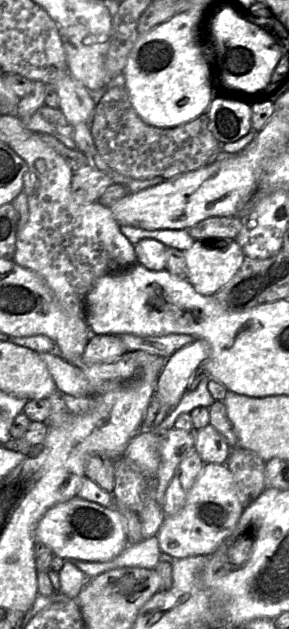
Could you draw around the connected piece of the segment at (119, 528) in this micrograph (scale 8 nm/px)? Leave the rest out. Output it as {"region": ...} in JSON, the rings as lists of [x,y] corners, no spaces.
{"region":[[[77,496],[47,510],[37,524],[35,539],[50,548],[54,556],[87,562],[112,560],[128,545],[122,517],[117,508],[103,507]]]}

